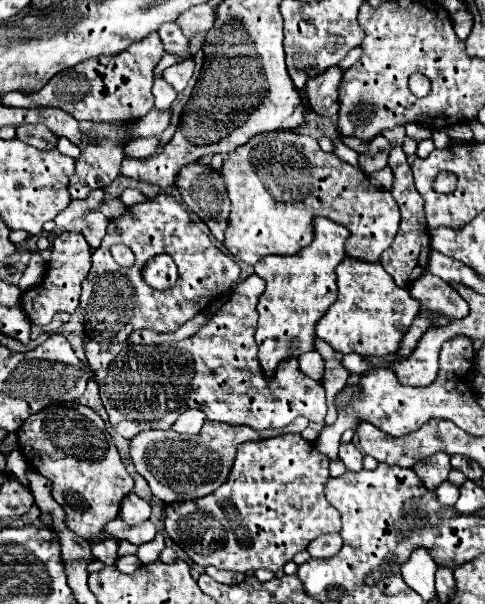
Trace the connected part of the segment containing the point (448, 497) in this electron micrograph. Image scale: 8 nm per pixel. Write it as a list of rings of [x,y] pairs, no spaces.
[[[445,480],[443,484],[437,486],[435,494],[437,494],[437,500],[439,500],[441,504],[445,504],[445,506],[453,506],[453,504],[457,502],[457,498],[459,498],[459,488],[457,488],[455,484],[451,484],[449,480]]]

